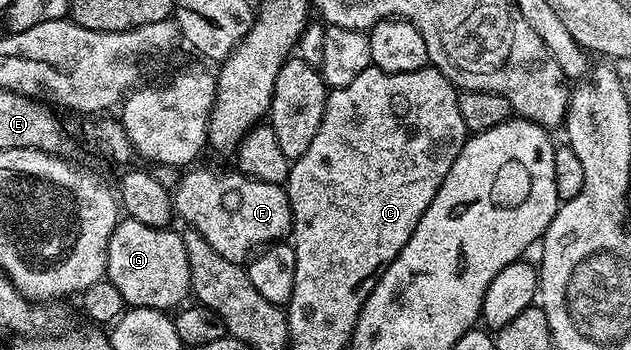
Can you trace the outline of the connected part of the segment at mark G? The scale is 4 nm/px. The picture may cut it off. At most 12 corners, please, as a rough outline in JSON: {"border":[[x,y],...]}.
{"border":[[118,220],[105,277],[126,306],[173,311],[191,293],[181,233]]}

